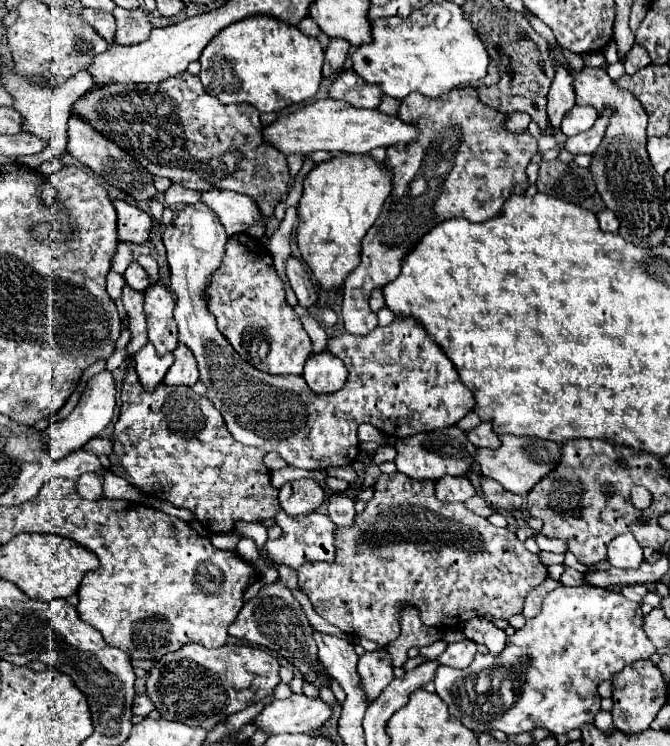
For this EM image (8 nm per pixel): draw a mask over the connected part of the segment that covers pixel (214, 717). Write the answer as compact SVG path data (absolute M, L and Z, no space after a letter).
M190 642L190 644L184 644L176 652L162 656L152 666L152 670L148 672L146 694L150 696L156 710L162 714L162 718L172 720L172 722L182 722L188 726L202 726L202 728L210 730L218 724L218 720L224 718L224 714L236 714L236 712L244 710L246 706L272 694L272 690L280 682L278 670L280 670L280 664L274 658L274 654L270 654L258 646L226 644L220 648L204 648L200 644Z

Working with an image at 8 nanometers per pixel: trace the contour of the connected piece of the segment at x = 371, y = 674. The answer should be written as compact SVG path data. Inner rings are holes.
M386 648L364 652L358 660L358 674L362 678L362 688L366 688L368 700L374 700L394 678L392 658Z

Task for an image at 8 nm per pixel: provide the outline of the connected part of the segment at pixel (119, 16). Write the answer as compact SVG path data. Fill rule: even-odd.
M114 8L116 18L116 44L140 44L150 38L152 22L150 14L144 10L124 10Z

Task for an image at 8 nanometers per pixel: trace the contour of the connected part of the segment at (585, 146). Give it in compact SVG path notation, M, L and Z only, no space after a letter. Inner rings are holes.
M600 116L596 120L596 124L588 130L588 132L582 132L578 136L572 136L566 140L564 148L572 154L594 154L598 144L602 142L604 138L604 132L606 132L606 124L608 124L608 118L606 116Z

